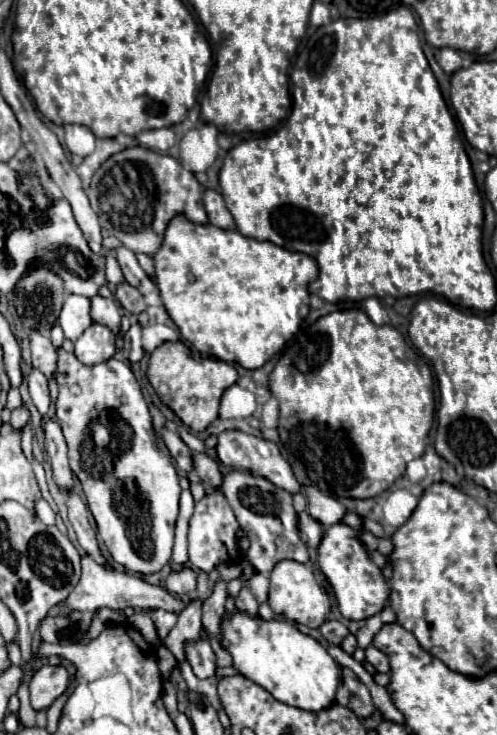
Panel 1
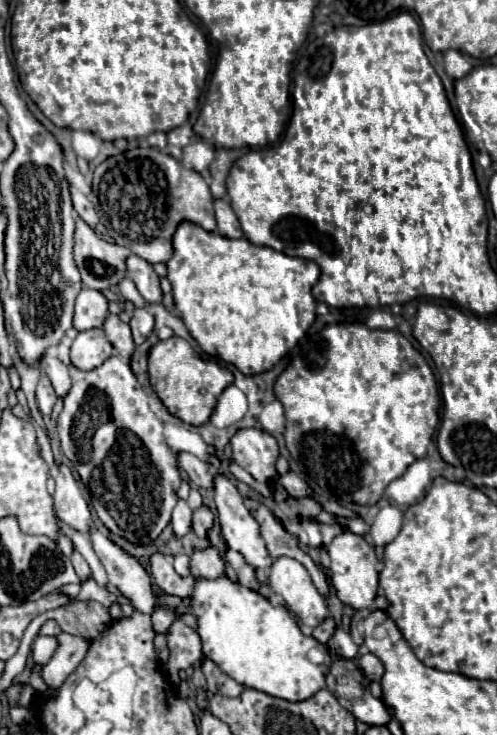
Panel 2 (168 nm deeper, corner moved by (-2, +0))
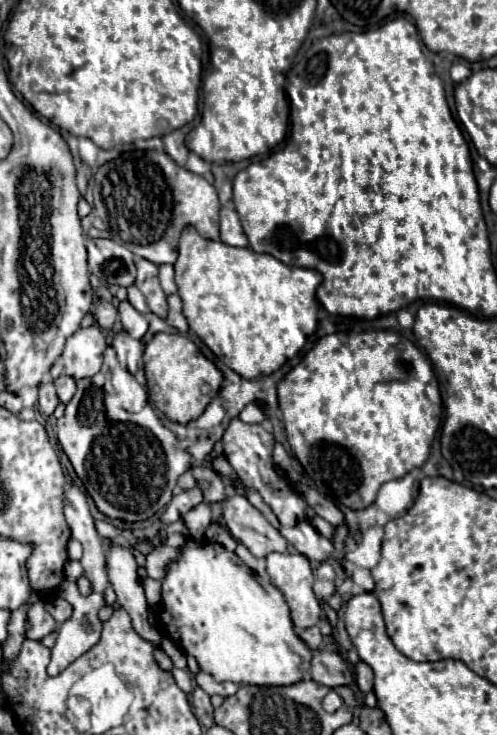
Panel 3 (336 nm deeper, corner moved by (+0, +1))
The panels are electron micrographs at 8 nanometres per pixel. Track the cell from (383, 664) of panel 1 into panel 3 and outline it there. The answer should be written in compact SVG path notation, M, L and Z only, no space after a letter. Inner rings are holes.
M357 662L355 666L355 684L361 692L369 692L373 688L373 670L365 662Z

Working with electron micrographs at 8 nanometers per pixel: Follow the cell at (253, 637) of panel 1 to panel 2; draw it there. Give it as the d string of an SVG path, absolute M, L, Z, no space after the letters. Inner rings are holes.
M227 575L197 579L189 597L189 613L197 617L203 655L237 683L281 697L303 701L325 687L331 655L317 639L301 633L283 605L271 605L259 591L247 589Z

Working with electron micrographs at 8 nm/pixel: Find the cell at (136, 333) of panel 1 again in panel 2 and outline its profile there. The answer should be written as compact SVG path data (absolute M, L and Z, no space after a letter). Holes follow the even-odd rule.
M135 309L129 321L129 327L133 331L133 341L141 345L153 331L153 317L145 309Z

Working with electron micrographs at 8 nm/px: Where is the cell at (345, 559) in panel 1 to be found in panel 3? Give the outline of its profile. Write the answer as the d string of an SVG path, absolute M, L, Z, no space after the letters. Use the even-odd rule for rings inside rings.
M315 516L315 518L311 520L311 524L317 528L317 532L319 532L319 534L323 534L323 536L325 536L325 538L329 538L329 540L333 540L333 536L335 536L335 528L333 528L329 522L325 522L323 518Z

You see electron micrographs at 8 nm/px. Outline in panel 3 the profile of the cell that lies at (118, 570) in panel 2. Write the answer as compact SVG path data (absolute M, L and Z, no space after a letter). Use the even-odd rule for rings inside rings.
M119 544L109 546L107 576L109 576L111 588L117 594L117 602L121 604L121 608L129 612L129 616L133 618L135 630L143 638L149 638L153 644L161 644L161 632L155 632L147 622L149 608L147 608L147 600L145 600L145 592L143 592L143 584L139 580L137 568L139 564L129 548Z

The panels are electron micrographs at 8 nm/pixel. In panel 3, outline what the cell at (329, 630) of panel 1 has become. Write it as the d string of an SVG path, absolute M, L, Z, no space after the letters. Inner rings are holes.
M317 626L303 630L303 632L301 632L301 638L307 642L307 646L309 646L311 650L317 650L317 646L319 646L321 640L323 640L323 638L321 638L321 632L319 632Z

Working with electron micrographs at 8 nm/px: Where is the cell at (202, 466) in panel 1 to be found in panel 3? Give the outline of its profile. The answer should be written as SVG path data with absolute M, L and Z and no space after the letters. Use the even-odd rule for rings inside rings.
M233 494L223 502L223 520L231 536L245 544L255 558L287 550L287 540L241 494Z

